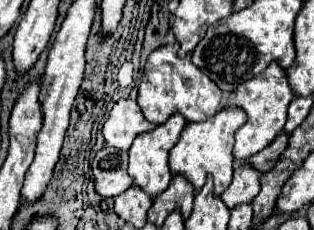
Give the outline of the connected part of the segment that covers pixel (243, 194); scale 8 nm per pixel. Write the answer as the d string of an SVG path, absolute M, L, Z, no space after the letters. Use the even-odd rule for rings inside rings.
M237 162L233 182L229 188L221 194L221 200L227 204L227 208L235 208L239 204L251 202L261 188L261 172L257 172L249 162Z

